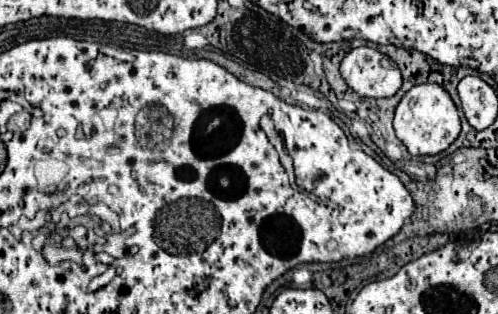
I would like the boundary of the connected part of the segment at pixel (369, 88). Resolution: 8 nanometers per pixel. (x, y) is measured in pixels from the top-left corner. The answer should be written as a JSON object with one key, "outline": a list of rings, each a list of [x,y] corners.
{"outline":[[[368,46],[352,48],[340,64],[340,74],[356,94],[366,98],[390,98],[402,88],[396,62]]]}

